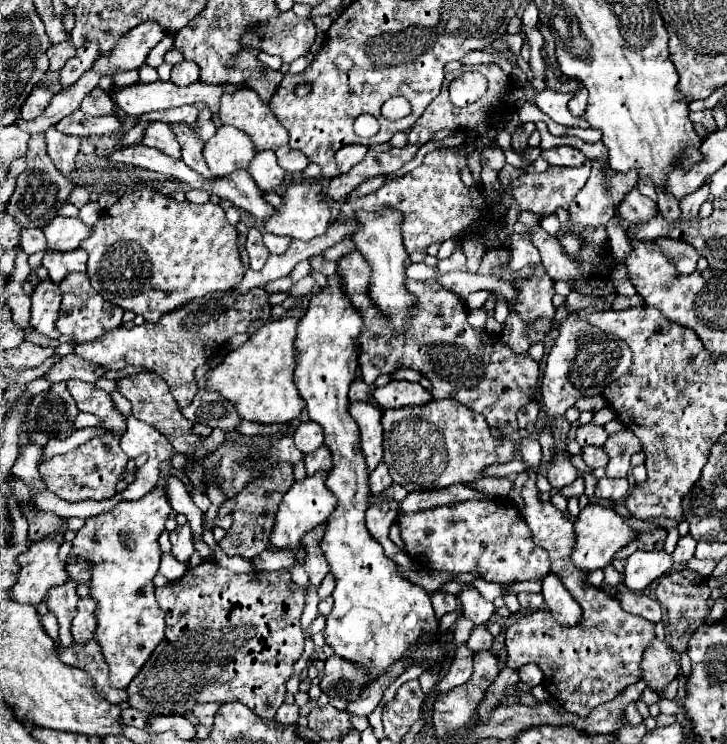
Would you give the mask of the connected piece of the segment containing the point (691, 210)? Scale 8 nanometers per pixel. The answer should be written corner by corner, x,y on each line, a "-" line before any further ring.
708,183
706,187
702,187
702,191
694,191
694,195
686,195
686,199
680,201
680,219
694,219
698,215
698,209
700,205
706,201
710,189
708,189

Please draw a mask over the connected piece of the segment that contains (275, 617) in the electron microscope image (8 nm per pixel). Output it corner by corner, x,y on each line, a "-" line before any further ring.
204,561
186,571
184,577
156,589
160,609
166,613
166,637
150,655
140,675
128,685
128,703
146,713
174,715
186,713
198,703
246,703
256,715
272,719
286,697
286,681
292,675
292,665
304,651
304,635
300,615
304,609
306,589
282,579
282,575
267,575
266,571
232,573
218,563

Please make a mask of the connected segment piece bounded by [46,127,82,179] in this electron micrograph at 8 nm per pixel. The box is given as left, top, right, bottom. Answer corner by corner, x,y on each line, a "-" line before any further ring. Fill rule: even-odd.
50,127
46,131
46,143
48,143
48,155
52,159
52,163
56,165
56,169
70,179
72,171
74,171
74,157
80,151
80,141
78,137
72,135
62,135
60,131
56,131
56,127

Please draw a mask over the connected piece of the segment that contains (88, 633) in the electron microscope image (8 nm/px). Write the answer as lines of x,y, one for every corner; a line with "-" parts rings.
92,597
78,601
78,613
76,613
74,623
72,623
72,635
74,635
76,643
86,643
86,641
94,639
94,629
98,625
96,615
94,615
96,605
98,603
94,603

